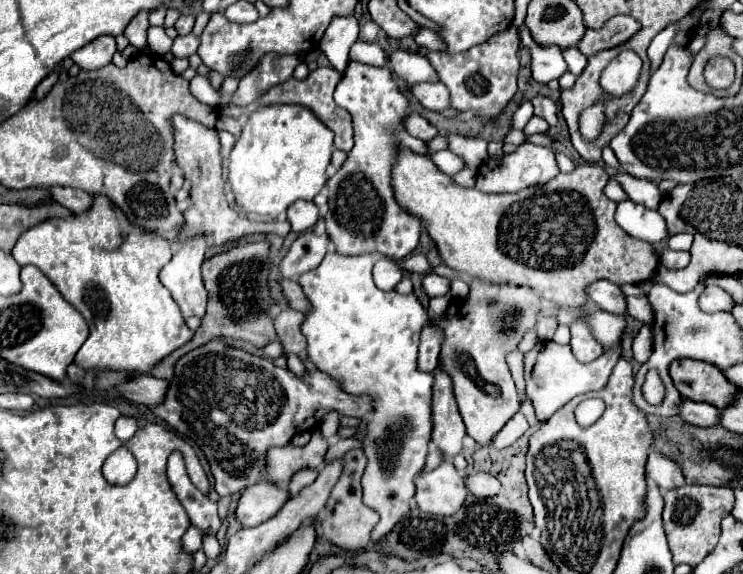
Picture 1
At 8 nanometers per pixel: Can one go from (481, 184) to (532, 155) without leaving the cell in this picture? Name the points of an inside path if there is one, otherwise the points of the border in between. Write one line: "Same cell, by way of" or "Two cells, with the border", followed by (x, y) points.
Same cell, by way of (508, 176)

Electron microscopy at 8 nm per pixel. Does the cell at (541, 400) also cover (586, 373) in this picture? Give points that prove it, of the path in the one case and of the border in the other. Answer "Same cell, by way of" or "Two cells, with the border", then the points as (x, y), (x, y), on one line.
Same cell, by way of (563, 387)

